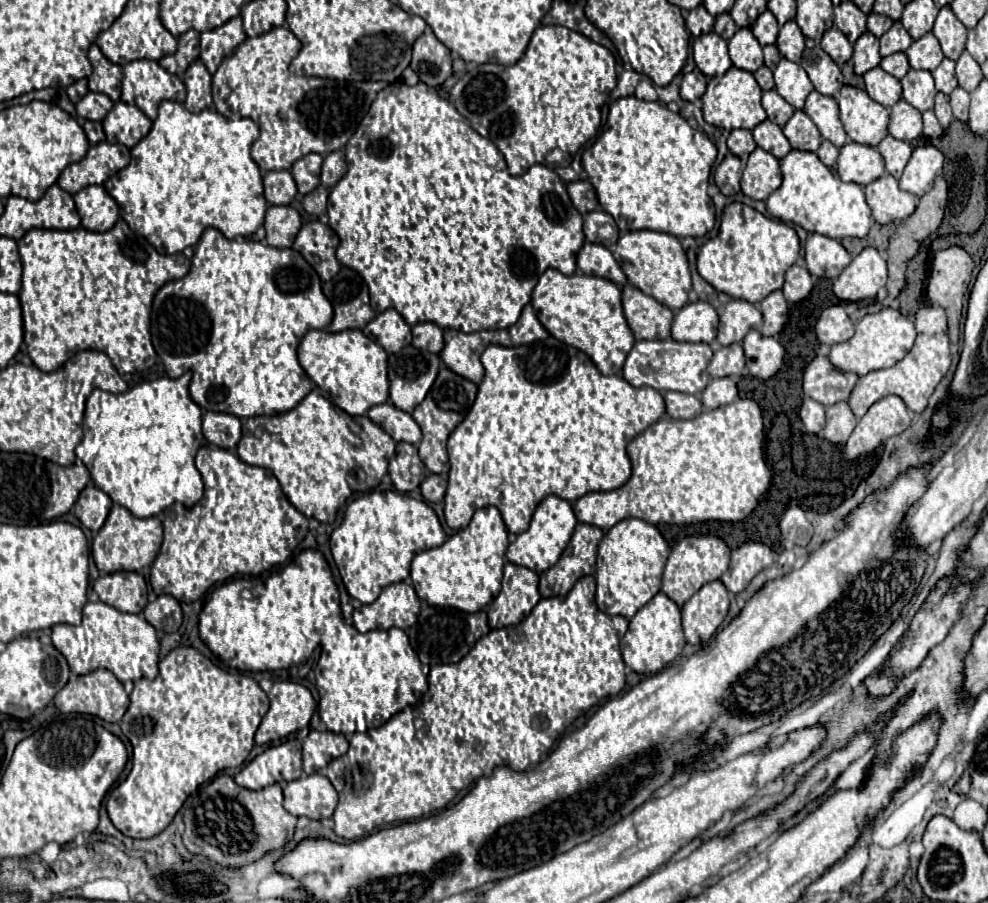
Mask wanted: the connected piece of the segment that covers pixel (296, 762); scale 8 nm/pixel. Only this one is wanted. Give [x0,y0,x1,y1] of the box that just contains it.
[234,740,302,791]

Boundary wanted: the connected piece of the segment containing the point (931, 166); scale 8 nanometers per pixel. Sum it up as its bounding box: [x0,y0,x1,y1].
[900,145,944,197]

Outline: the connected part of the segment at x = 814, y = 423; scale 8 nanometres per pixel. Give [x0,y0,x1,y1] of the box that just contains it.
[800,399,828,435]

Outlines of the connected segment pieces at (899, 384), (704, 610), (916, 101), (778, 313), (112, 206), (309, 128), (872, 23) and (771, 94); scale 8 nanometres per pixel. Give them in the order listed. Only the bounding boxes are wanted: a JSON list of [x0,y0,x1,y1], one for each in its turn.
[[850,307,950,417],[682,581,728,645],[900,69,936,113],[760,291,788,337],[74,185,120,231],[214,27,386,173],[868,13,892,37],[762,89,794,127]]

